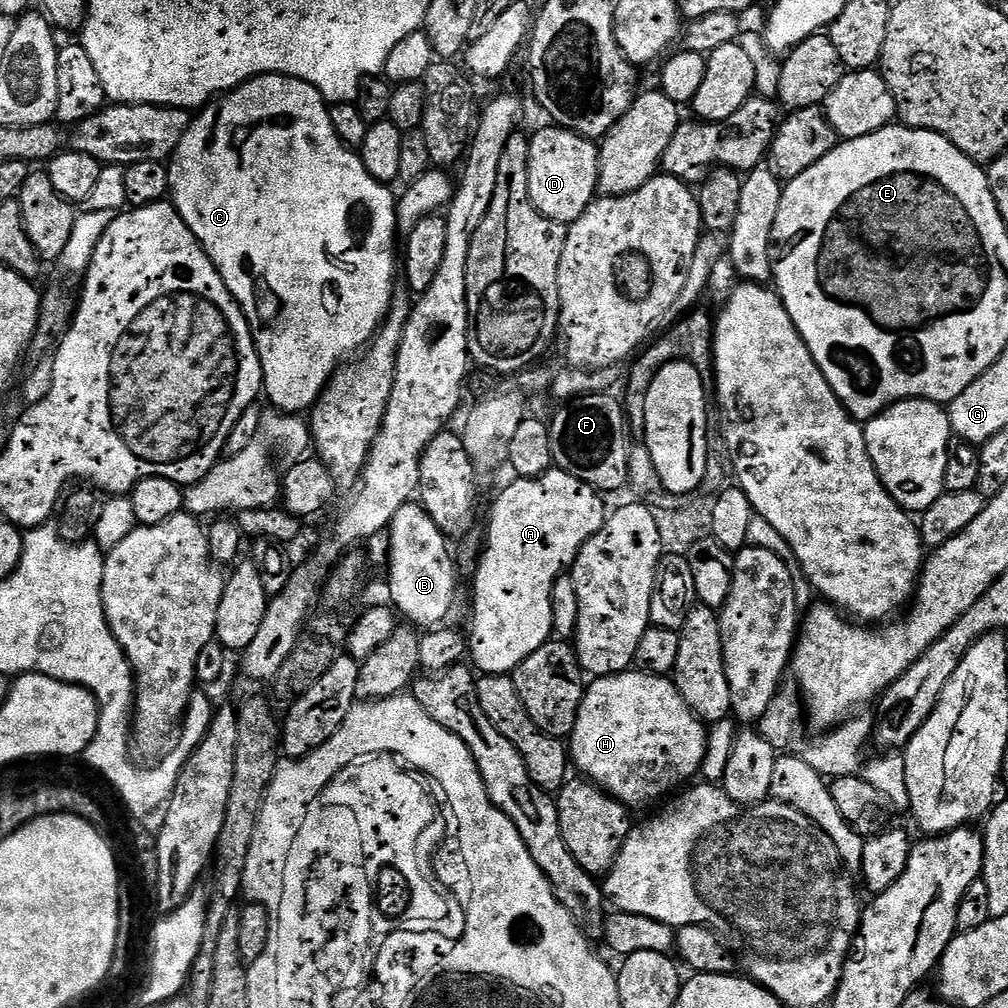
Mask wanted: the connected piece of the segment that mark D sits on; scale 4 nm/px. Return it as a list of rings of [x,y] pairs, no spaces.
[[[547,126],[541,132],[531,133],[528,145],[530,146],[530,162],[528,163],[528,185],[532,204],[548,220],[553,220],[565,226],[573,224],[592,201],[598,196],[598,158],[599,147],[586,136],[579,136],[568,128]]]

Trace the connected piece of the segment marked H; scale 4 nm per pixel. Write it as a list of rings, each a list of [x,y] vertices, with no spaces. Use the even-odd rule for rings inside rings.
[[[639,670],[619,672],[617,676],[601,676],[593,679],[591,683],[585,687],[584,700],[580,703],[576,725],[570,737],[570,760],[574,765],[575,771],[576,768],[580,771],[577,773],[579,773],[581,777],[591,780],[593,784],[604,789],[604,791],[614,797],[615,800],[620,800],[629,810],[636,810],[636,808],[644,808],[647,804],[652,804],[655,800],[662,799],[667,792],[673,791],[672,793],[675,793],[681,786],[689,783],[687,780],[704,764],[704,755],[708,752],[707,731],[709,732],[709,729],[706,727],[704,721],[693,714],[690,706],[686,706],[682,694],[676,689],[675,683],[673,683],[668,676],[650,676],[648,673]]]

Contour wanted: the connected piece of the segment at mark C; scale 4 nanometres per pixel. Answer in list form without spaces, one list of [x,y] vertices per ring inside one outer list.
[[[255,76],[240,84],[233,92],[204,105],[193,115],[192,124],[182,134],[178,150],[166,168],[171,203],[204,248],[204,253],[214,262],[222,282],[238,302],[242,314],[252,331],[254,346],[262,362],[264,375],[263,395],[273,409],[289,414],[304,414],[316,404],[320,393],[328,387],[328,381],[341,367],[343,356],[367,349],[377,332],[380,331],[388,312],[392,308],[392,297],[398,280],[398,244],[396,248],[396,205],[397,197],[392,188],[380,183],[366,170],[359,155],[338,138],[334,122],[330,122],[330,105],[324,96],[310,82],[289,76]]]

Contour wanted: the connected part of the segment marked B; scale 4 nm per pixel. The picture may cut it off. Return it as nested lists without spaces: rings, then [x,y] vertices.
[[[409,502],[394,514],[386,529],[387,536],[388,592],[395,611],[424,630],[443,625],[456,604],[456,564],[448,549],[449,537],[434,526],[434,518],[426,514],[419,502]]]

